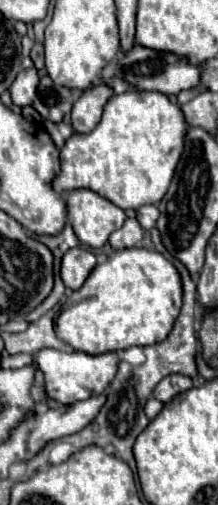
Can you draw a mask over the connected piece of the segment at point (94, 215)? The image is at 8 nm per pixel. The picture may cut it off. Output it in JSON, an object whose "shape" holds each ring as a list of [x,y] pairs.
{"shape":[[[68,190],[64,198],[68,204],[68,222],[78,240],[90,248],[102,248],[108,236],[126,220],[126,214],[118,206],[92,190]]]}

